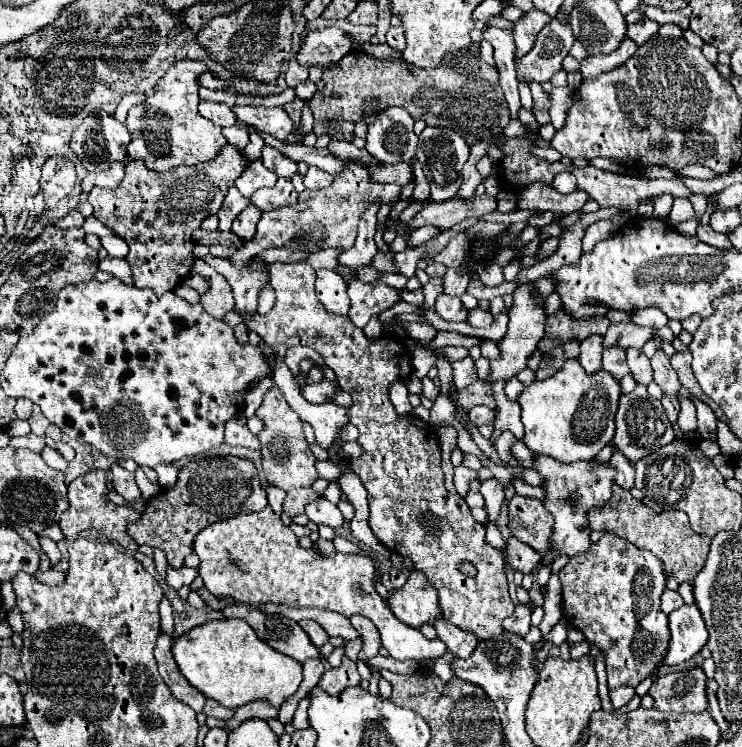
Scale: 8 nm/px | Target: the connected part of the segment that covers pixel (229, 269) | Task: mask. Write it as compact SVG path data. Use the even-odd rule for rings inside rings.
M208 254L204 260L206 260L206 264L210 264L212 268L216 268L216 272L224 274L226 278L232 278L232 274L234 274L234 266L232 266L226 258L218 258L218 256Z

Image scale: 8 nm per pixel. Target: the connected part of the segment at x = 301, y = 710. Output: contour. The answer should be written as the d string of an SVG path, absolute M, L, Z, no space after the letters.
M304 698L304 700L298 704L298 710L296 710L296 714L294 714L292 724L294 724L296 730L308 728L308 714L306 714L306 710L308 710L308 698Z

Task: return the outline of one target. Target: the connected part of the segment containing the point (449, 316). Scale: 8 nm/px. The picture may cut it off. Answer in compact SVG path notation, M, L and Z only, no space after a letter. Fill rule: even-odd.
M440 294L440 296L436 298L434 308L436 308L436 312L438 312L444 320L466 322L466 318L468 318L468 308L462 304L462 300L460 300L458 296Z

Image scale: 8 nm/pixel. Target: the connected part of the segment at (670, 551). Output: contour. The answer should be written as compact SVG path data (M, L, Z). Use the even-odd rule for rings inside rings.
M618 484L612 490L612 502L604 510L592 510L592 530L606 530L612 534L618 534L620 538L626 538L640 550L650 550L654 556L658 556L664 562L666 574L674 576L678 582L694 582L694 576L702 570L708 550L710 550L710 538L696 534L690 528L688 516L684 512L666 510L666 512L654 512L646 504L642 504L624 488Z

